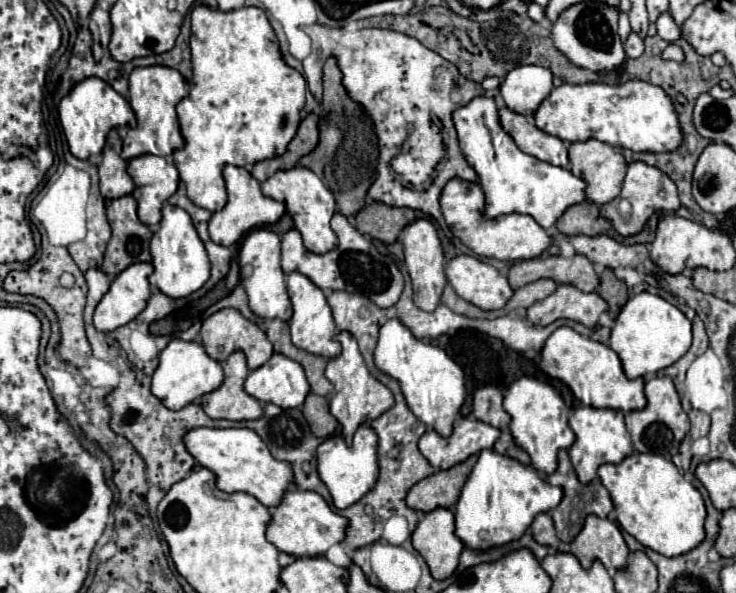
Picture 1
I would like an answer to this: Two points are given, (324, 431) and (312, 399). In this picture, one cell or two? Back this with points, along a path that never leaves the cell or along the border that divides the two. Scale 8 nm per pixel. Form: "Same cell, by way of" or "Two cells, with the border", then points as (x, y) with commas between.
Same cell, by way of (315, 415)

